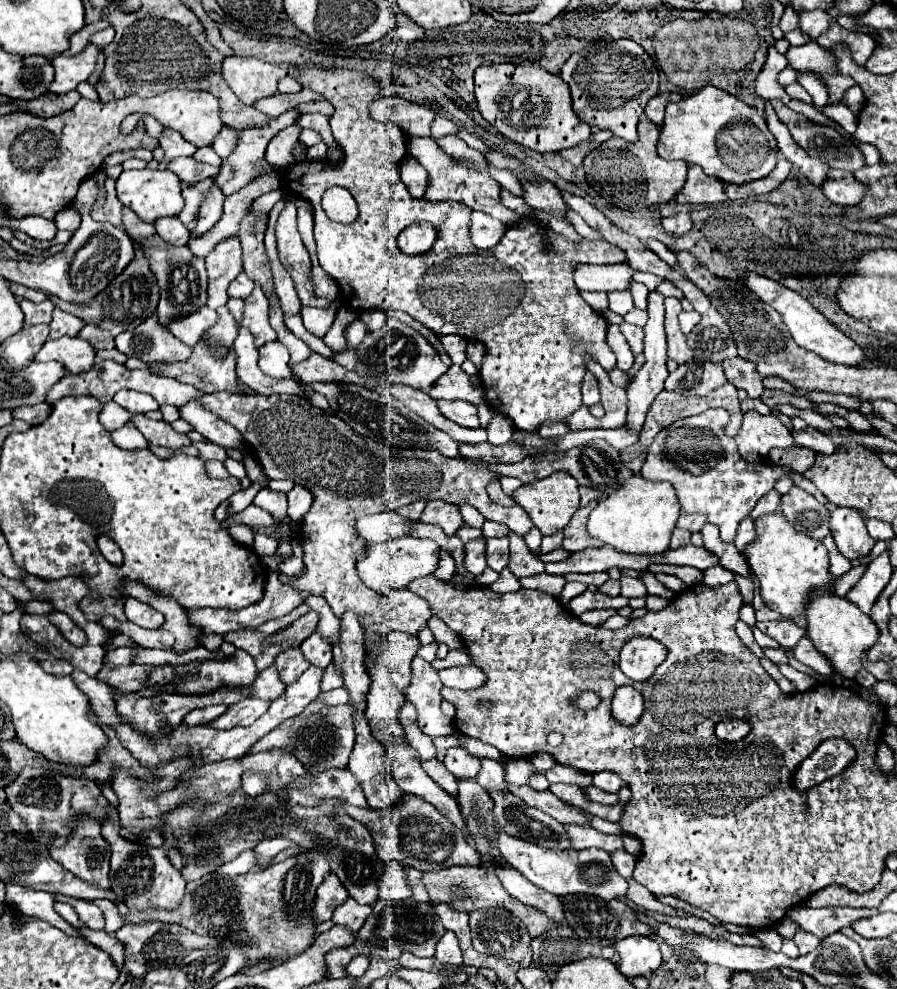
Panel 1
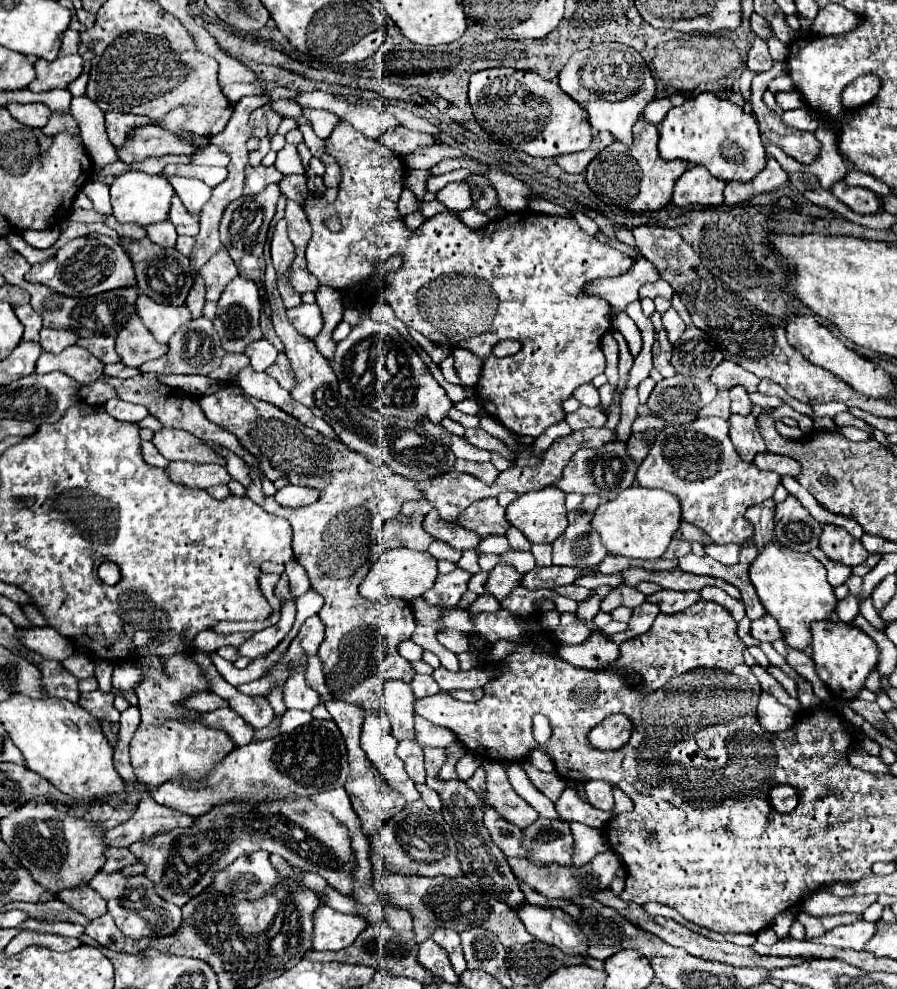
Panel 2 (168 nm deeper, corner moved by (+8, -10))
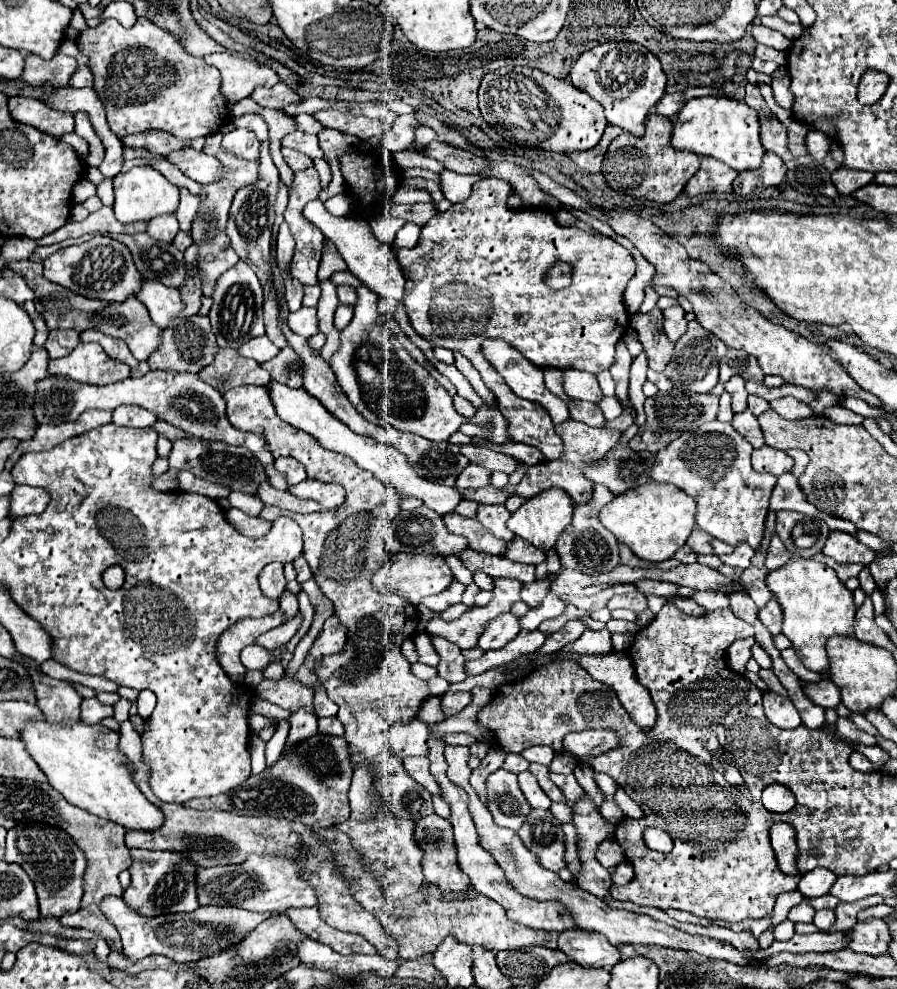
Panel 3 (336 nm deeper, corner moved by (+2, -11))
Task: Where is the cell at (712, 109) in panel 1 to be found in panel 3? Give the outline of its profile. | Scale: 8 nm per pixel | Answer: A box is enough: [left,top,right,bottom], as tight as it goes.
[672,97,764,171]

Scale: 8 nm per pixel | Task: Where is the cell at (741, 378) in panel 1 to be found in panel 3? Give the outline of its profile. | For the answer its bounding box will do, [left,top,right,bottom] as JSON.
[710,349,764,397]

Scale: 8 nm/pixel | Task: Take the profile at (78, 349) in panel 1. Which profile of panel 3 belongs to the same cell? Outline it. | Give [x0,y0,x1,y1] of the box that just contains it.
[50,343,130,385]

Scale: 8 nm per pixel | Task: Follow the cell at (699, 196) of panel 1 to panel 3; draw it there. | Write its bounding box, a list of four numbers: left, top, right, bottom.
[686,157,738,195]

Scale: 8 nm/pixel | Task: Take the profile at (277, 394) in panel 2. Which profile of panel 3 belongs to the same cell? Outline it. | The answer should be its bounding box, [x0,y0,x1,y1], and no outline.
[270,383,462,515]

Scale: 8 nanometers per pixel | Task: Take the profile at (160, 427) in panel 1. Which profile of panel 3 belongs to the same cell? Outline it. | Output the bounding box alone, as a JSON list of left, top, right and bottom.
[152,439,268,495]

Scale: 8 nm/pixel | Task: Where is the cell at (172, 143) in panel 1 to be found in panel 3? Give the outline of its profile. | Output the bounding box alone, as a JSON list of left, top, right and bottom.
[122,131,204,155]

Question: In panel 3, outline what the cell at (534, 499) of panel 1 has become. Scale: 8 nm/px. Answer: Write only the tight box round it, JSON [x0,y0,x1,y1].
[506,489,574,551]

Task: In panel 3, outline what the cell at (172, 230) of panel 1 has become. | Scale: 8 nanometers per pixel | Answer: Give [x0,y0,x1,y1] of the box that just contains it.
[148,215,178,243]

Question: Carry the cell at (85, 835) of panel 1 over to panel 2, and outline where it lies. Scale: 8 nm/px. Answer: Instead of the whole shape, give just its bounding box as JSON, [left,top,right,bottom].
[58,882,106,920]

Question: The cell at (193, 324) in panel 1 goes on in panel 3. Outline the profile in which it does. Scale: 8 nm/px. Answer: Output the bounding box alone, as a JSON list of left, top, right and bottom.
[136,279,184,329]

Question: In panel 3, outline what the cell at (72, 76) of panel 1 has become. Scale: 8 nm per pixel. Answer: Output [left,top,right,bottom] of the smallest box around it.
[22,51,76,85]

